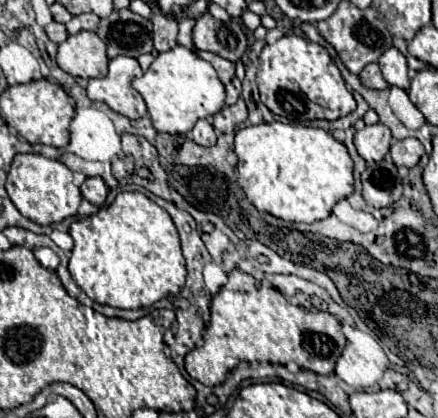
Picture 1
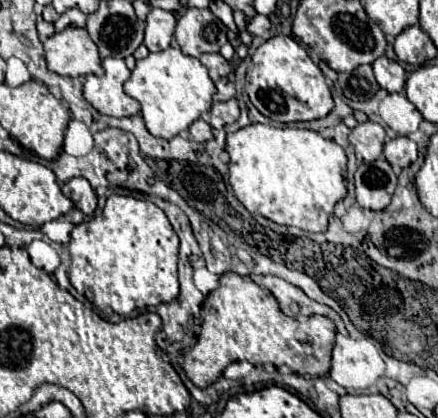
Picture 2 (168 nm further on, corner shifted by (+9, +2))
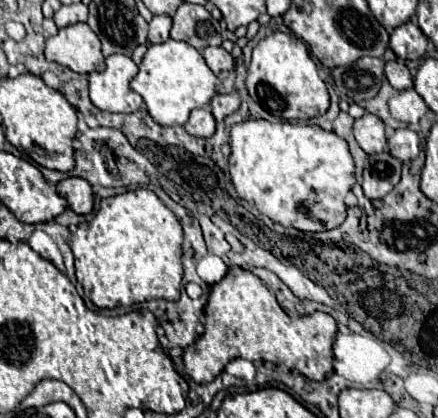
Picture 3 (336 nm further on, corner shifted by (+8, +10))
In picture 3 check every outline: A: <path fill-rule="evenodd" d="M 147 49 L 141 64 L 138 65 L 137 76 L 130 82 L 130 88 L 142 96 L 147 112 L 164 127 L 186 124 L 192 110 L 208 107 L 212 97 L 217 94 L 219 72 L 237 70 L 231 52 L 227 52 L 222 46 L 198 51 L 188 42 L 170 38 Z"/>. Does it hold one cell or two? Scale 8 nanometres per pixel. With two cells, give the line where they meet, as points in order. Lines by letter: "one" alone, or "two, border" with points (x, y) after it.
A: two, border (201, 51), (203, 60), (216, 75)

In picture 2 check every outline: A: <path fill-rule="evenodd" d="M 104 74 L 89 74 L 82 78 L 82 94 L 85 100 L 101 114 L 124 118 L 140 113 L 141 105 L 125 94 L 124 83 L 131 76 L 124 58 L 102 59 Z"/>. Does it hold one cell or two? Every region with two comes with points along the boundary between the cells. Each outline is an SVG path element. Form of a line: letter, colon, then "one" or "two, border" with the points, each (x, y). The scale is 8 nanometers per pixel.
A: one

